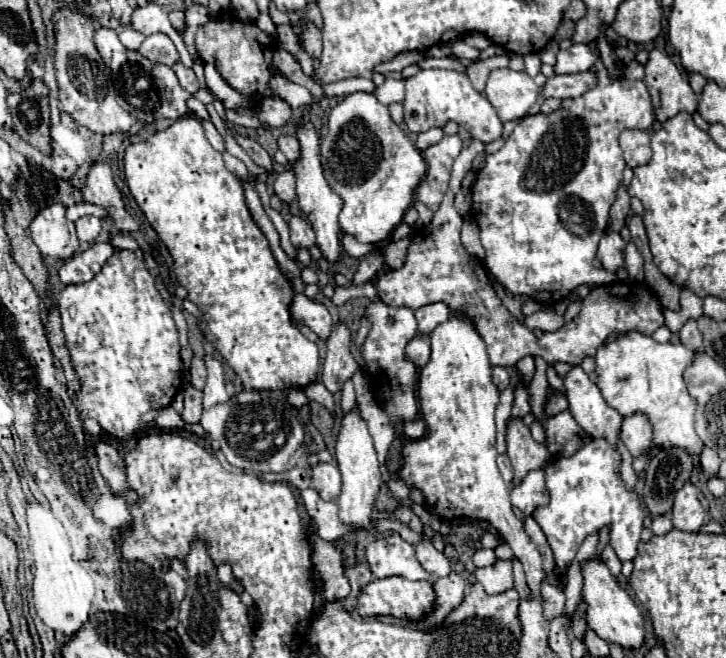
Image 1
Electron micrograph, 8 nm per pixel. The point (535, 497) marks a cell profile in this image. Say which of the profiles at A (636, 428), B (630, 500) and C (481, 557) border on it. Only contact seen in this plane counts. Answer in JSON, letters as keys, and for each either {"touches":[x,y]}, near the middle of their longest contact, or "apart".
{"A":"apart","B":{"touches":[546,491]},"C":"apart"}

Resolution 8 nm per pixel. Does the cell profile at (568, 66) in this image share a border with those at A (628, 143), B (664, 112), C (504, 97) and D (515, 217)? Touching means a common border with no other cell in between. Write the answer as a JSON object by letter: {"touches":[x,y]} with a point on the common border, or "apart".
{"A":"apart","B":"apart","C":"apart","D":{"touches":[594,55]}}

